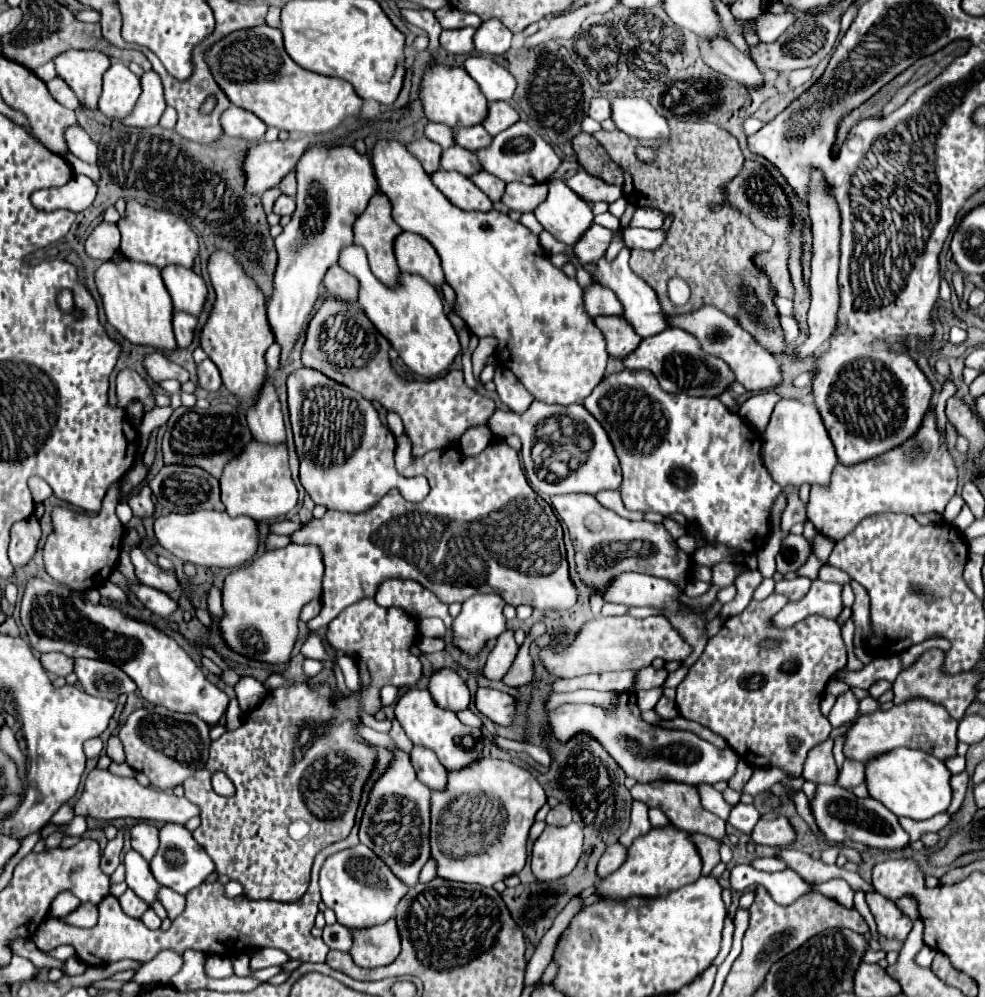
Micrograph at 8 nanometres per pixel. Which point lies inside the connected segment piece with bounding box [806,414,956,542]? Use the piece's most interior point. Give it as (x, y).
(919, 476)

